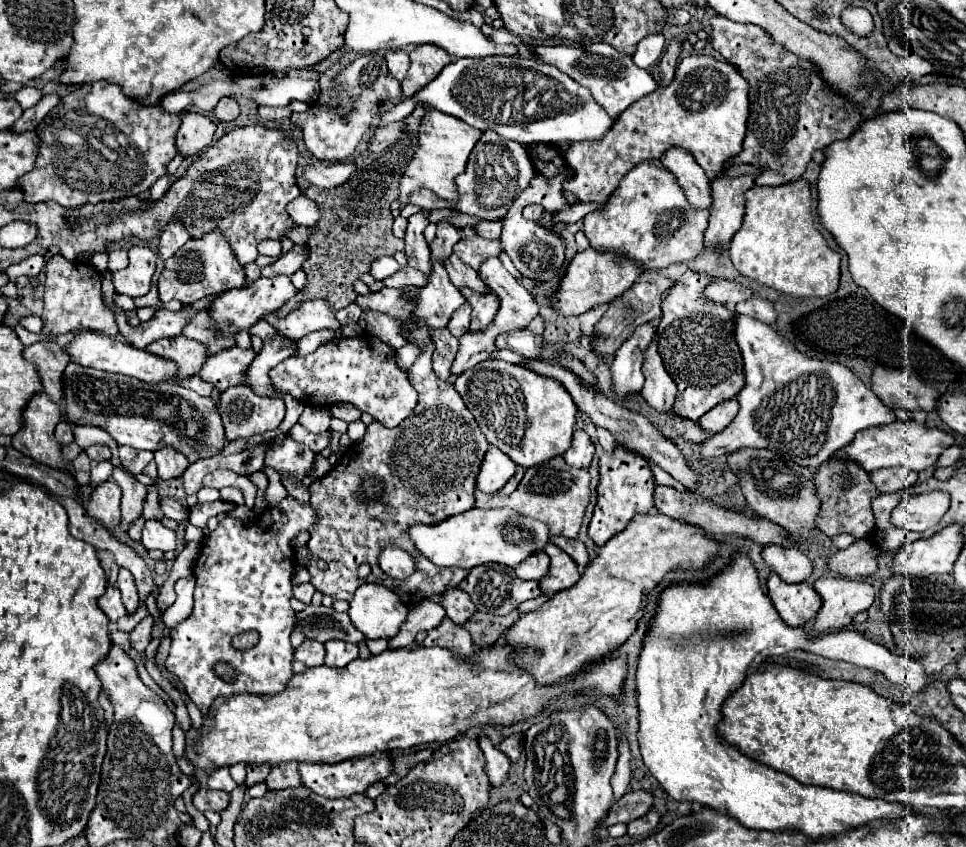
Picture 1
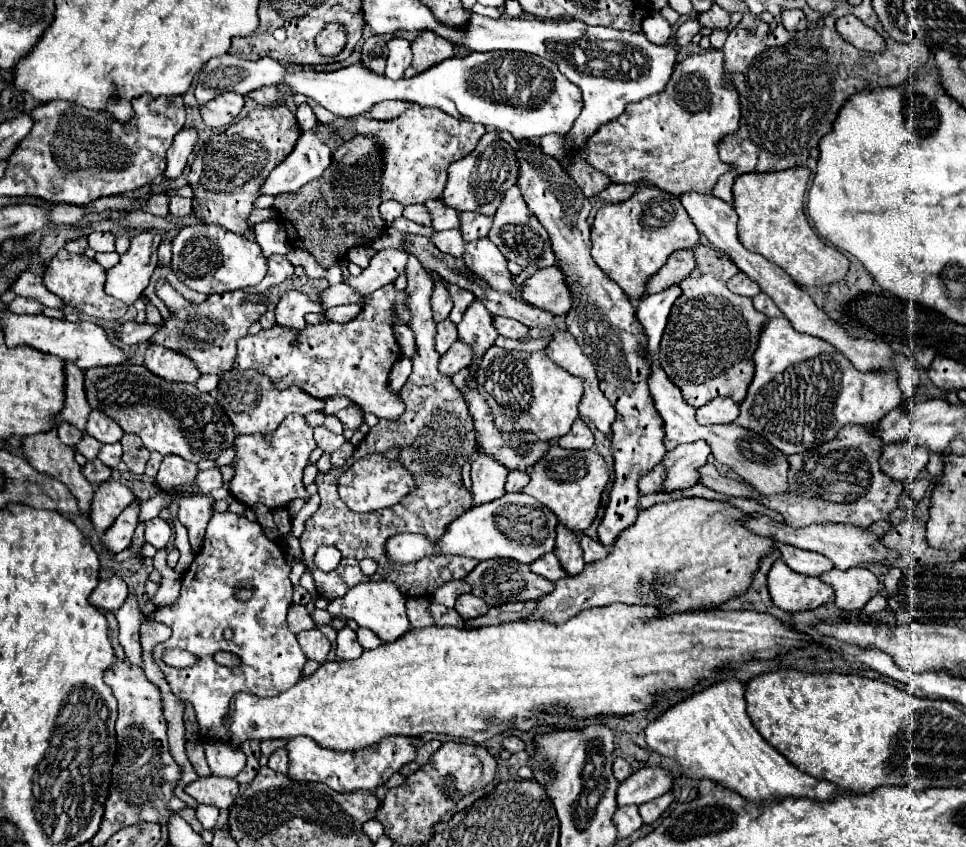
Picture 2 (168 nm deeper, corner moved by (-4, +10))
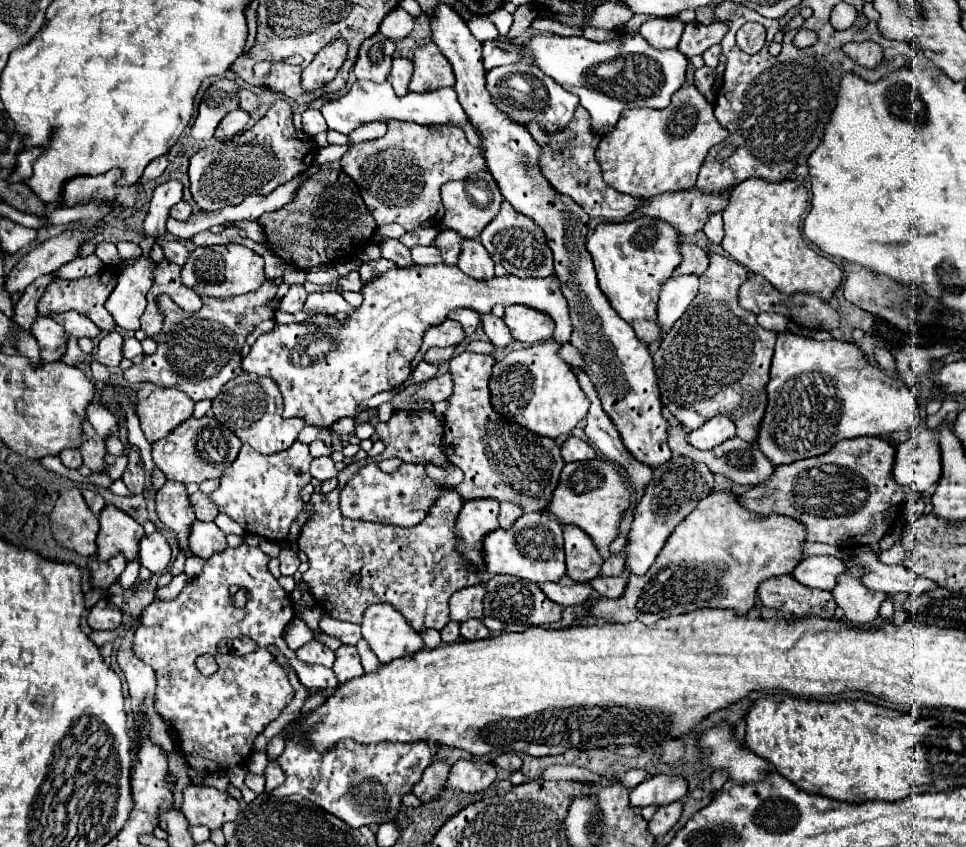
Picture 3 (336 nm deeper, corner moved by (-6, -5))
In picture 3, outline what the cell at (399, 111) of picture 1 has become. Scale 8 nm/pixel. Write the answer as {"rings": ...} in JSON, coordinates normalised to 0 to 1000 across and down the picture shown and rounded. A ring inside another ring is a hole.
{"rings":[[[385,143],[385,145],[379,145],[371,152],[366,152],[360,164],[362,166],[383,166],[383,164],[391,164],[391,162],[398,162],[402,155],[402,148],[398,143]]]}

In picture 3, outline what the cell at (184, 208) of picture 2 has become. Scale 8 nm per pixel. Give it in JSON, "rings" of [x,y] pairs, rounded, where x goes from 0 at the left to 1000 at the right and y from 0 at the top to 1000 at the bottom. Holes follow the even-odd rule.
{"rings":[[[186,237],[186,240],[180,242],[178,249],[176,249],[176,256],[184,259],[184,261],[193,261],[197,254],[199,254],[199,244],[197,244],[193,237]]]}

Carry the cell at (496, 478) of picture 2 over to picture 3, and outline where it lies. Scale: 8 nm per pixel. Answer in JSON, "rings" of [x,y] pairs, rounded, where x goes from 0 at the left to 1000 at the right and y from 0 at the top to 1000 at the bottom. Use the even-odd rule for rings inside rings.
{"rings":[[[484,589],[474,608],[472,615],[472,632],[476,639],[476,651],[482,655],[482,660],[499,674],[499,632],[503,627],[516,625],[516,606],[518,606],[518,591],[513,589]]]}

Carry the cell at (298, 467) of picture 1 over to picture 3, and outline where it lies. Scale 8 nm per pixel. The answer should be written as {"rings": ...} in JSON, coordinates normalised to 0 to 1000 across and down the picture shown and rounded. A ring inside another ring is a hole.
{"rings":[[[311,521],[284,537],[271,537],[259,525],[251,525],[246,540],[242,547],[238,547],[238,551],[234,551],[232,561],[228,563],[228,575],[217,584],[217,589],[226,594],[228,606],[238,608],[255,625],[255,629],[263,629],[282,639],[294,639],[298,634],[300,620],[315,603],[311,580],[323,566],[321,544],[323,537],[319,525]]]}

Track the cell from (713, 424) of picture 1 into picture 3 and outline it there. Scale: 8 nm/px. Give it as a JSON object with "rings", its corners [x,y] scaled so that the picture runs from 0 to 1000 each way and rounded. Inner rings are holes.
{"rings":[[[741,490],[731,502],[718,506],[712,514],[712,521],[720,530],[739,530],[741,525],[758,518],[762,514],[762,502],[754,490]]]}

